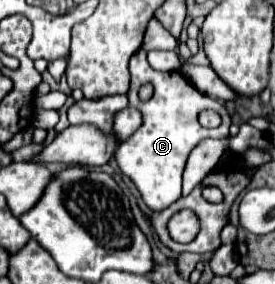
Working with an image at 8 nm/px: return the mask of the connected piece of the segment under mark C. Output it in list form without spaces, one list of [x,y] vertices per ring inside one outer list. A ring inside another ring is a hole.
[[[140,49],[130,59],[130,75],[132,75],[132,83],[130,83],[128,99],[130,99],[132,107],[138,107],[142,111],[144,125],[134,135],[130,135],[126,141],[120,143],[114,157],[116,157],[116,163],[122,171],[122,175],[126,175],[140,191],[144,203],[152,211],[162,211],[182,197],[182,171],[184,171],[190,151],[202,139],[228,137],[228,127],[232,124],[231,117],[222,103],[218,103],[216,99],[212,99],[208,95],[202,95],[180,73],[154,71],[146,61],[144,49]],[[146,83],[150,83],[154,87],[154,93],[148,101],[140,101],[138,93],[140,93],[140,87]],[[207,109],[214,109],[220,113],[222,125],[218,129],[204,129],[198,123],[198,113]]]

